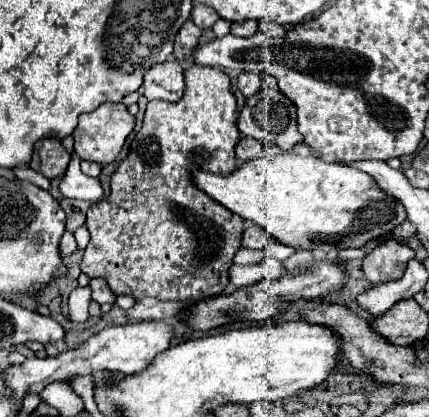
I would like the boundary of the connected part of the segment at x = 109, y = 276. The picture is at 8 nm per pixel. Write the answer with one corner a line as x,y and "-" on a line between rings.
194,64
184,72
184,80
186,92
180,102
148,102
142,130
132,140
126,160
122,160
112,174
112,194
88,208
86,226
90,230
90,244
84,250
80,268
90,278
102,276
116,296
156,296
160,300
180,302
190,298
202,300
222,294
230,284
228,270
236,250
240,248
244,220
214,202
208,194
202,194
194,186
192,172
204,170
226,176
236,170
234,148
240,140
240,132
236,128
236,98
230,90
230,78
218,68

